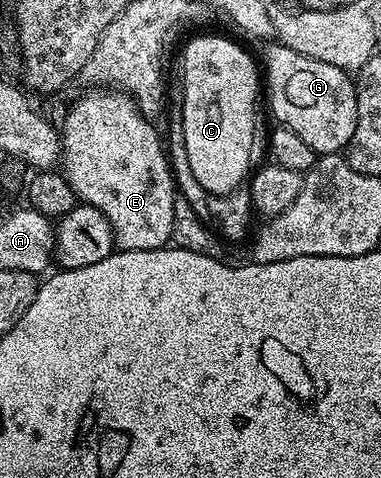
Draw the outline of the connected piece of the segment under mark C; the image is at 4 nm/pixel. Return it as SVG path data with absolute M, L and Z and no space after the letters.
M217 34L192 38L184 43L185 51L183 46L179 54L187 164L191 164L195 180L199 180L207 192L230 194L251 174L249 161L253 158L253 117L257 114L259 66L239 43L229 38L220 38Z

